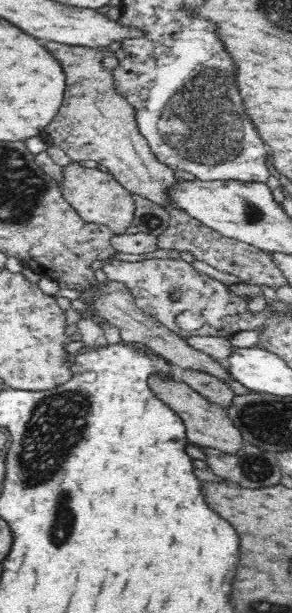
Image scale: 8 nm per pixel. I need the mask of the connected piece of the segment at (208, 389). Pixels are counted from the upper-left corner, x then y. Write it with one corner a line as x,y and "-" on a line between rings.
184,369
182,381
220,406
228,405
233,396
231,389
221,378
200,369

